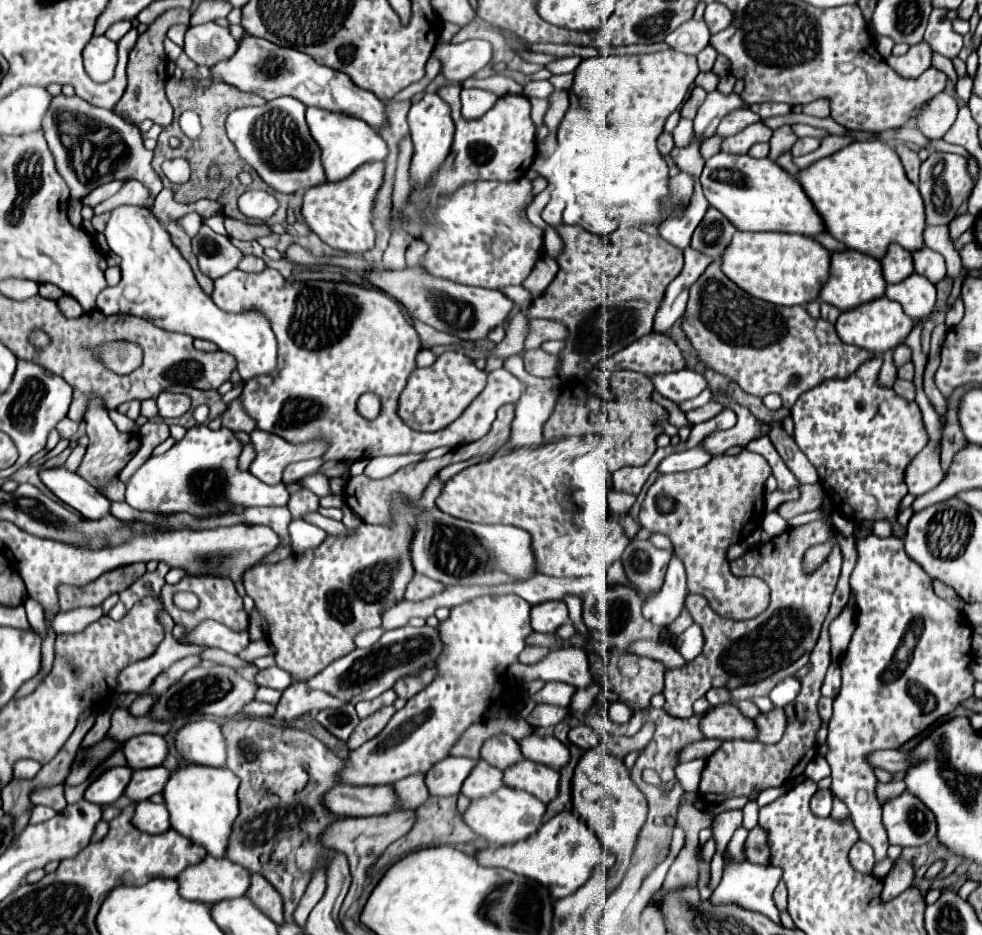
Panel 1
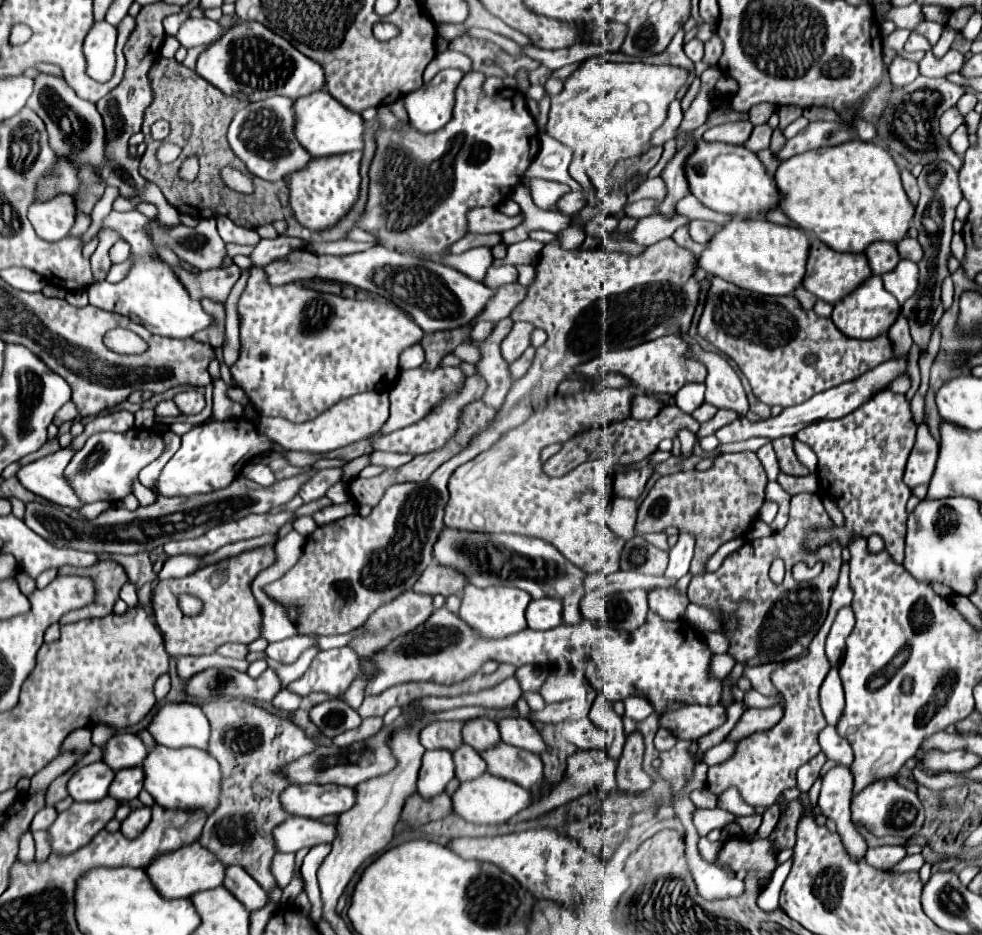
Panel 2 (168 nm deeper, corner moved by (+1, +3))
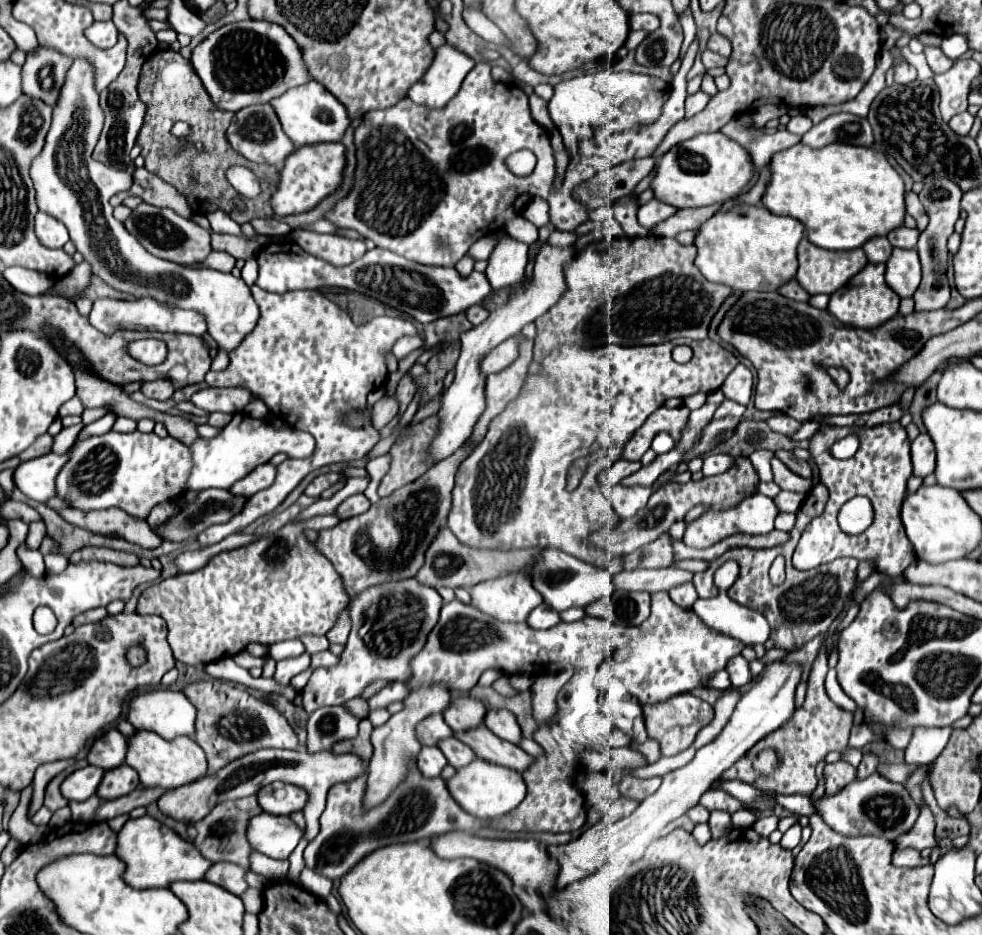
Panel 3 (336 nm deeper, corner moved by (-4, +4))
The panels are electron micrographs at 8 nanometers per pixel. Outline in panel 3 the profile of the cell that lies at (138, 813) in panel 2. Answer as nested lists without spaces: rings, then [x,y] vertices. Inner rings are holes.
[[[143,815],[139,819],[129,819],[119,835],[117,835],[117,851],[115,855],[127,863],[127,871],[123,873],[123,881],[135,889],[151,889],[151,887],[169,887],[173,881],[197,881],[203,879],[205,871],[211,867],[193,843],[181,839],[173,829],[165,823],[159,823],[151,815]]]

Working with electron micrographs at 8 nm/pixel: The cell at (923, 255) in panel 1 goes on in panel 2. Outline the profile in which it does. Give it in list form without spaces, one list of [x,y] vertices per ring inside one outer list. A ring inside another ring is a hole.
[[[906,238],[906,240],[898,242],[896,246],[898,246],[898,252],[900,252],[900,256],[902,256],[904,260],[912,260],[912,262],[916,262],[916,264],[918,264],[918,260],[922,260],[922,246],[918,244],[918,240]]]

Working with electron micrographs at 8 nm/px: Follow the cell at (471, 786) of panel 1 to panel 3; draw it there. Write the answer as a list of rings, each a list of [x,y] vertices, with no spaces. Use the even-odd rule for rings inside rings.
[[[449,737],[449,739],[441,739],[437,743],[437,747],[441,749],[441,753],[445,755],[447,763],[451,763],[455,769],[461,769],[465,767],[467,763],[471,763],[475,759],[475,753],[465,745],[461,743],[459,739],[455,737]]]

